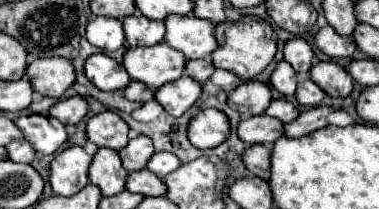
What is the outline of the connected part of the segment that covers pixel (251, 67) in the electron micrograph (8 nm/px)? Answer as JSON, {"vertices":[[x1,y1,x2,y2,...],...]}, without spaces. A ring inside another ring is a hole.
{"vertices":[[241,17,235,23,231,23,231,21,219,23,215,27,215,37,217,37,219,45,211,55,213,65,217,69,225,69,225,71,235,73,241,81,249,81,255,75,259,75,273,61,275,51,277,51,271,25,263,19,257,19,257,17]]}

